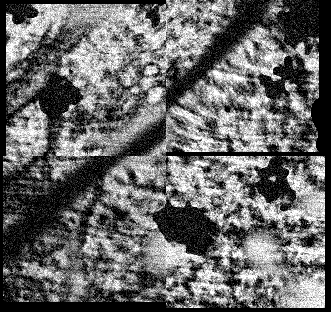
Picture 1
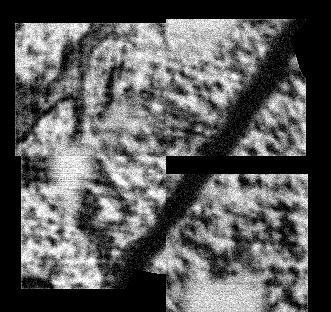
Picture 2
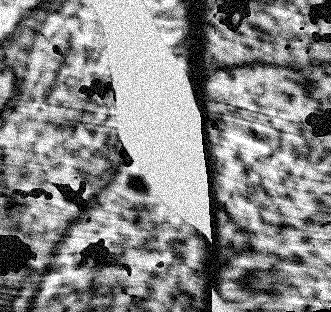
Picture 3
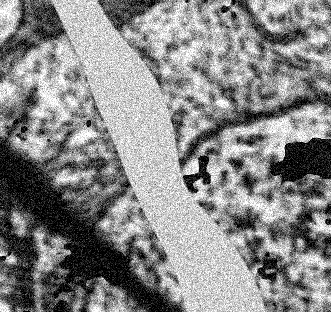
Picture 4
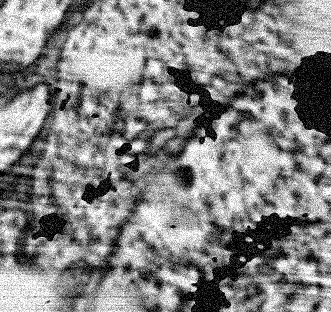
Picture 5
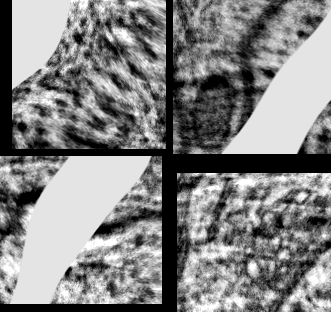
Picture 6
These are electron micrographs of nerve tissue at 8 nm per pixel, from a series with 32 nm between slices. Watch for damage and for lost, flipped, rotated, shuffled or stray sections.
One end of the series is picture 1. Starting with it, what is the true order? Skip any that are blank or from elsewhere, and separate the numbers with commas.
1, 2, 5, 3, 6, 4

